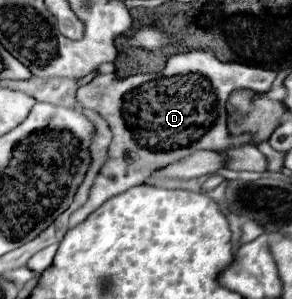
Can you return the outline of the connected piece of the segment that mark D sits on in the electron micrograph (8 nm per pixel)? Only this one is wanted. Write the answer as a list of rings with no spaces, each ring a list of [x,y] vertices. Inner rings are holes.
[[[192,50],[170,56],[164,70],[158,74],[134,74],[124,80],[114,78],[114,74],[100,74],[90,84],[78,88],[78,104],[82,108],[96,110],[102,118],[108,118],[114,138],[108,160],[100,168],[86,204],[70,216],[70,228],[84,222],[110,196],[144,184],[146,176],[150,176],[154,168],[182,160],[198,150],[222,150],[226,146],[250,142],[250,136],[234,138],[228,134],[224,108],[226,98],[230,92],[240,88],[268,92],[274,76],[276,74],[272,70],[260,70],[260,66],[220,62],[210,52]]]

